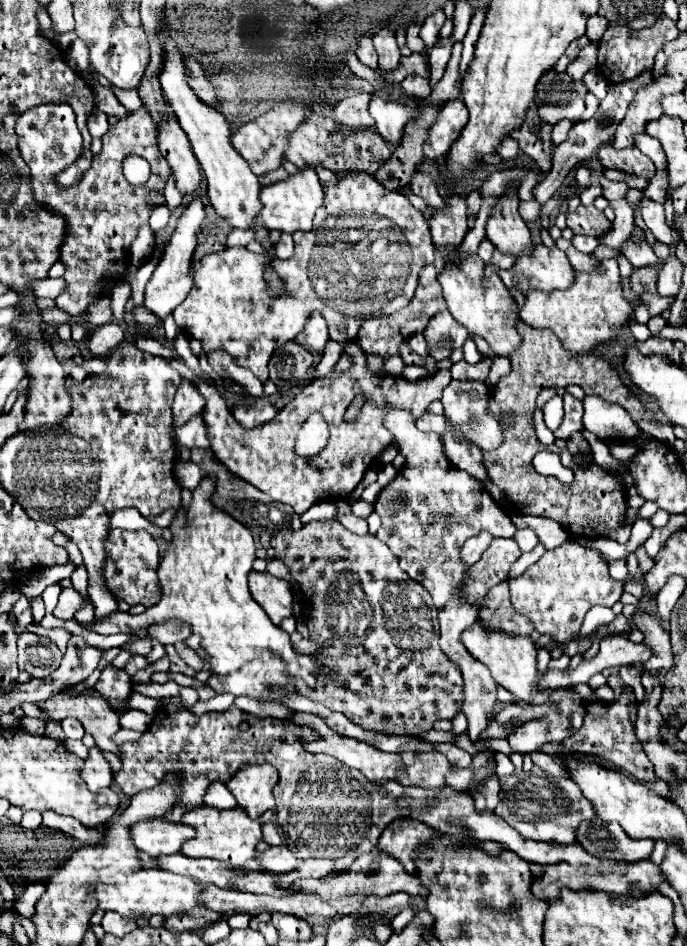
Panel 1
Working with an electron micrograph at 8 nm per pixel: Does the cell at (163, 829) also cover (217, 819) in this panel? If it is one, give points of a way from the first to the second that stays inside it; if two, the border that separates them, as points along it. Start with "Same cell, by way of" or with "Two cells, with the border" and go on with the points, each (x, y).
Two cells, with the border (181, 821), (188, 823), (190, 826), (193, 826), (196, 829), (196, 835), (191, 840), (184, 842), (184, 845), (181, 849), (181, 853)

